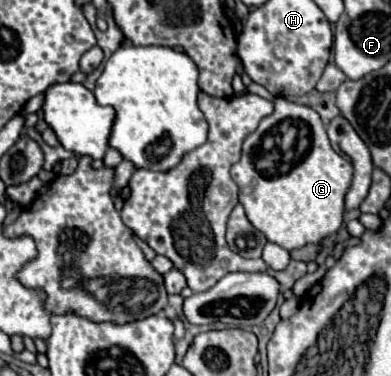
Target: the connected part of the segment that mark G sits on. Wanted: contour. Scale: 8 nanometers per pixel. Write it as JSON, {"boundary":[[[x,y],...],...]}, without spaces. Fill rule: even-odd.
{"boundary":[[[283,97],[275,99],[275,111],[247,135],[243,155],[231,167],[231,177],[239,185],[239,203],[245,207],[249,221],[269,241],[287,251],[307,243],[319,243],[327,235],[339,231],[345,213],[343,197],[349,189],[351,175],[351,163],[333,151],[319,113]],[[289,133],[295,133],[291,147],[297,145],[301,135],[309,135],[309,147],[287,173],[281,173],[279,167],[285,153],[283,135]]]}

